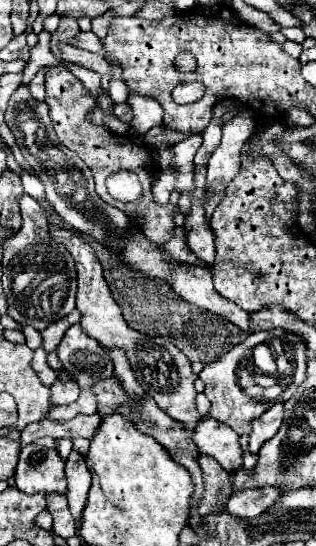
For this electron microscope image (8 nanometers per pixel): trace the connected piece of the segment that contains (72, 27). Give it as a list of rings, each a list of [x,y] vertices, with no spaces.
[[[62,17],[58,29],[52,33],[50,49],[56,53],[56,47],[58,47],[60,43],[68,43],[68,41],[78,33],[78,31],[80,31],[80,29],[78,29],[78,23],[76,23],[74,17]]]

